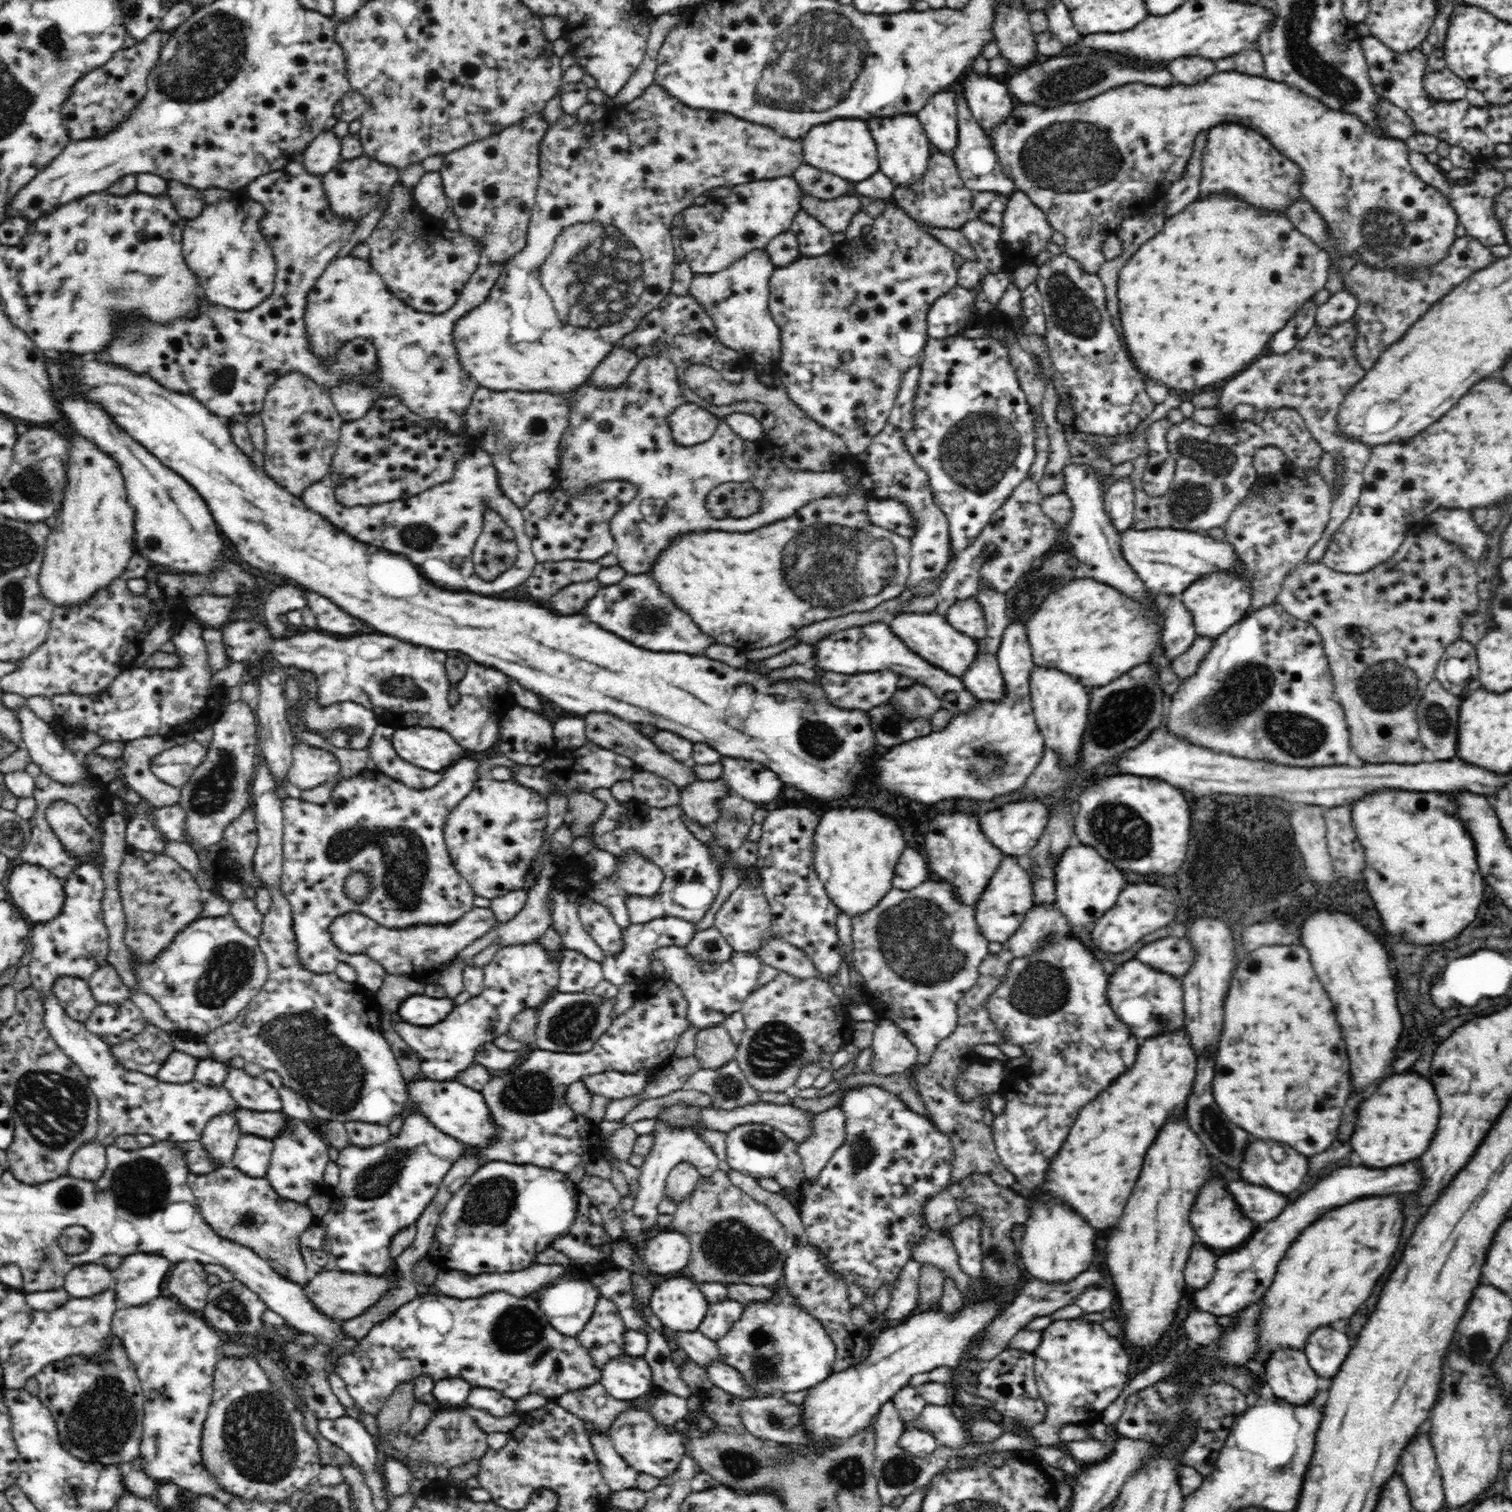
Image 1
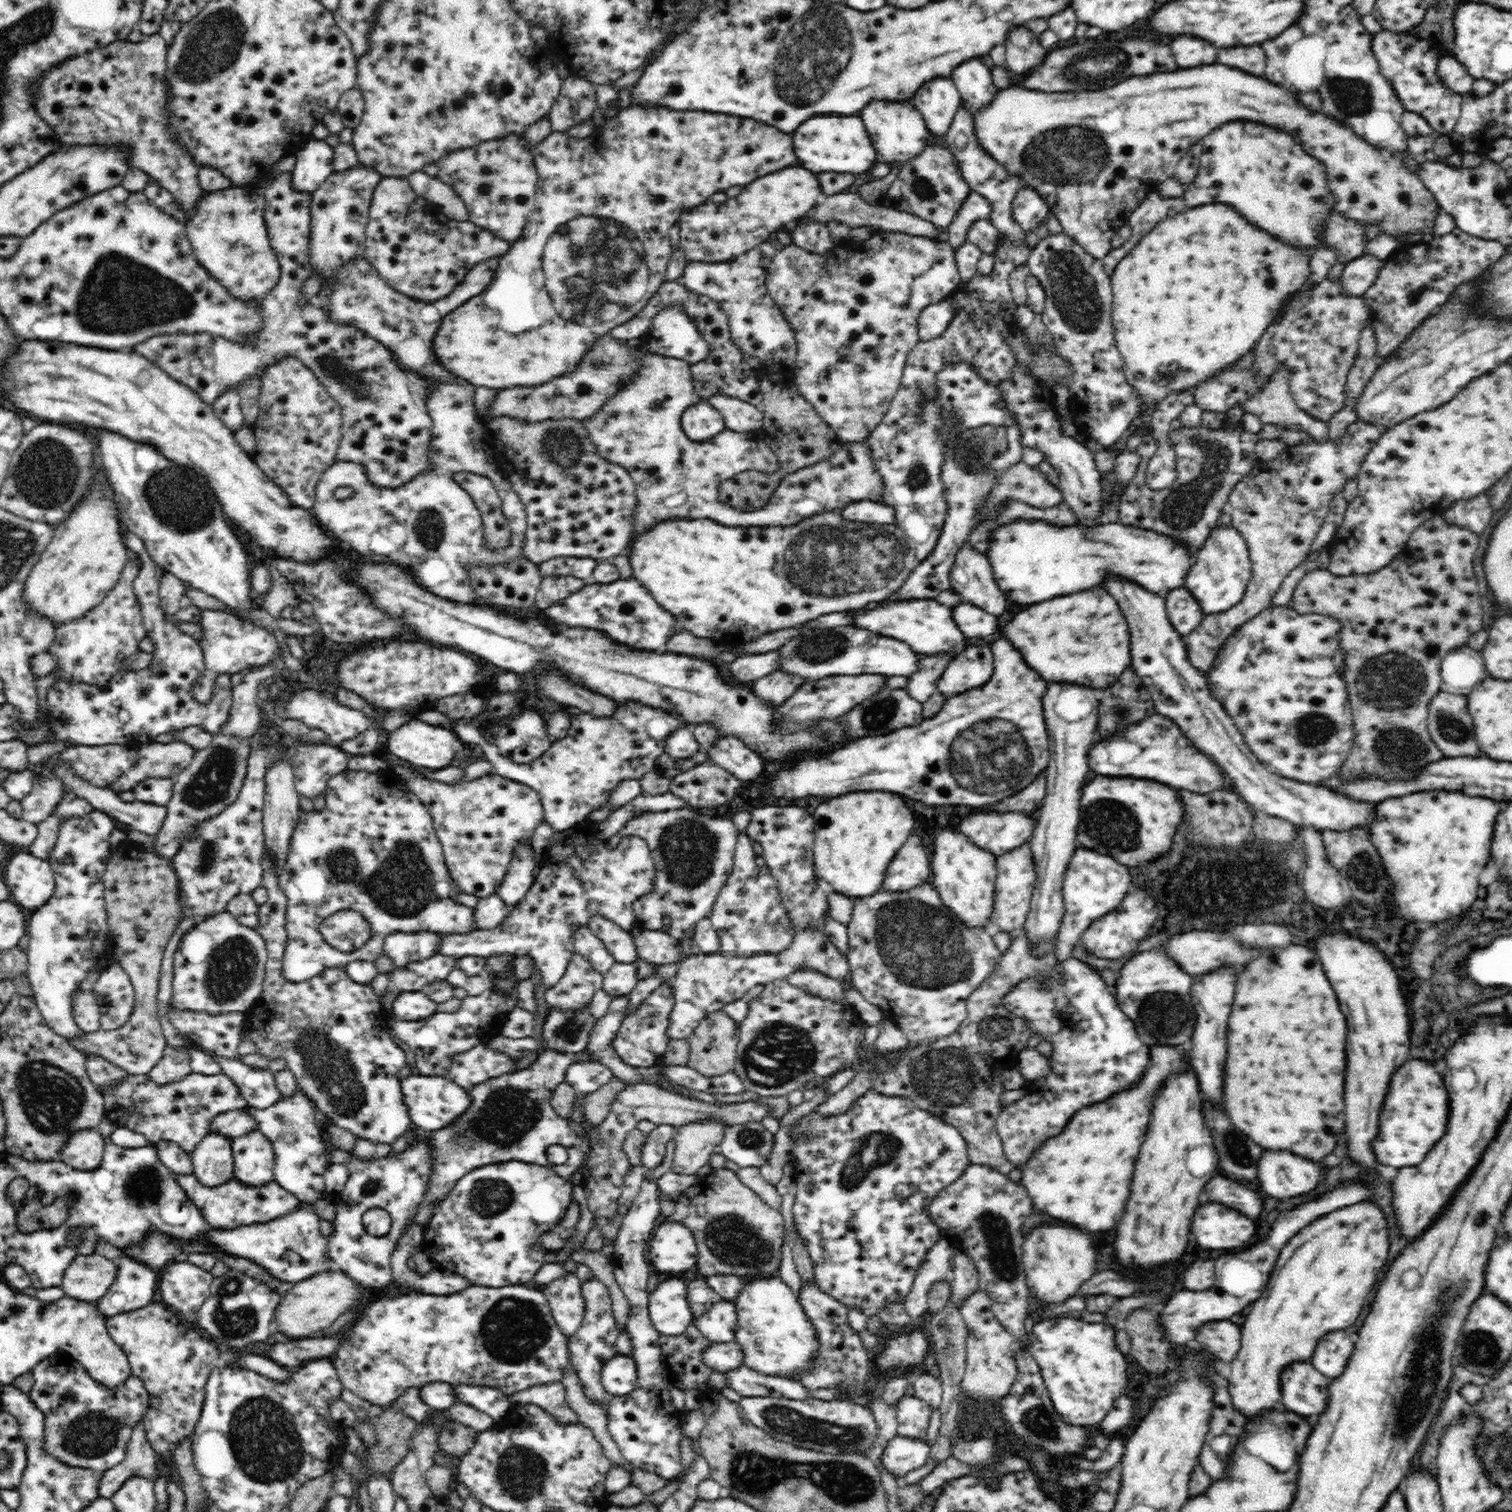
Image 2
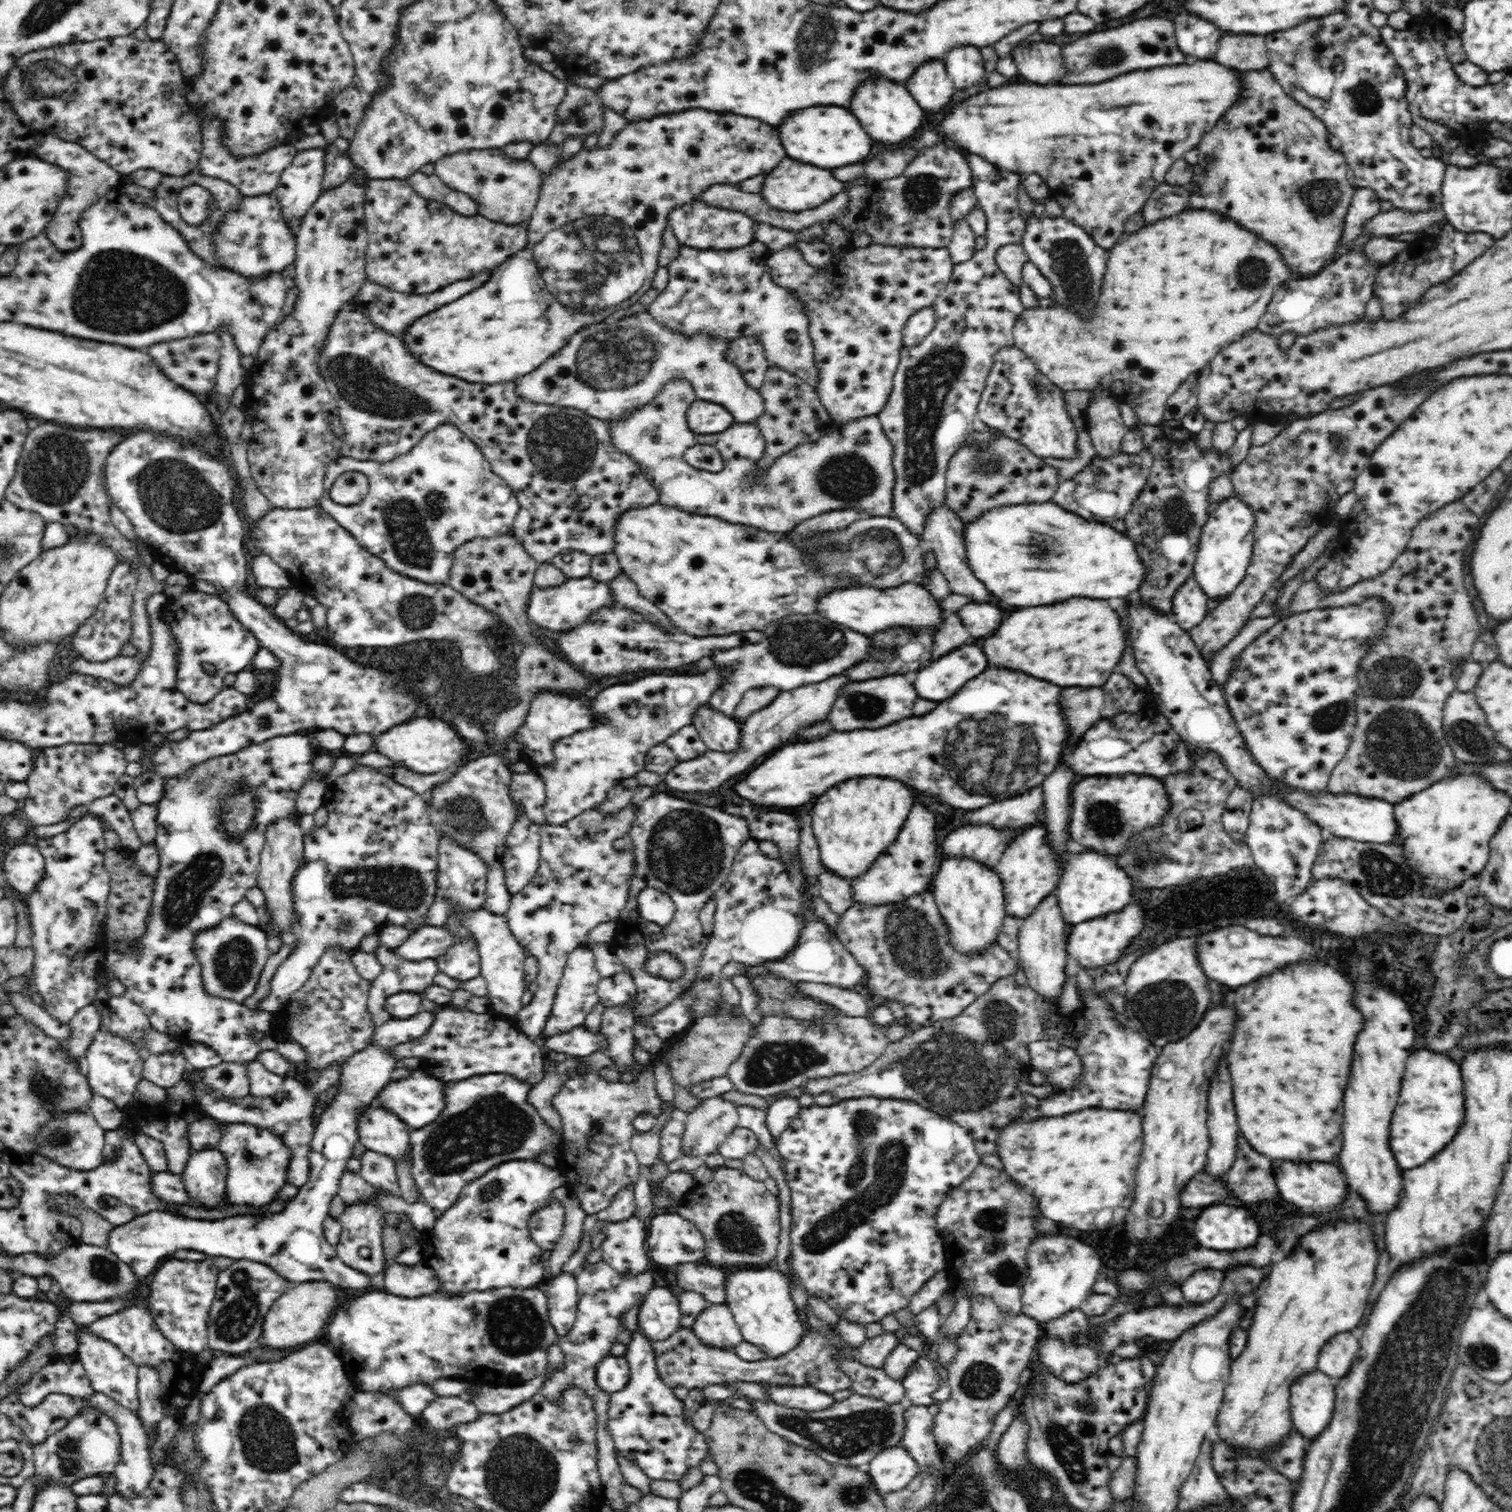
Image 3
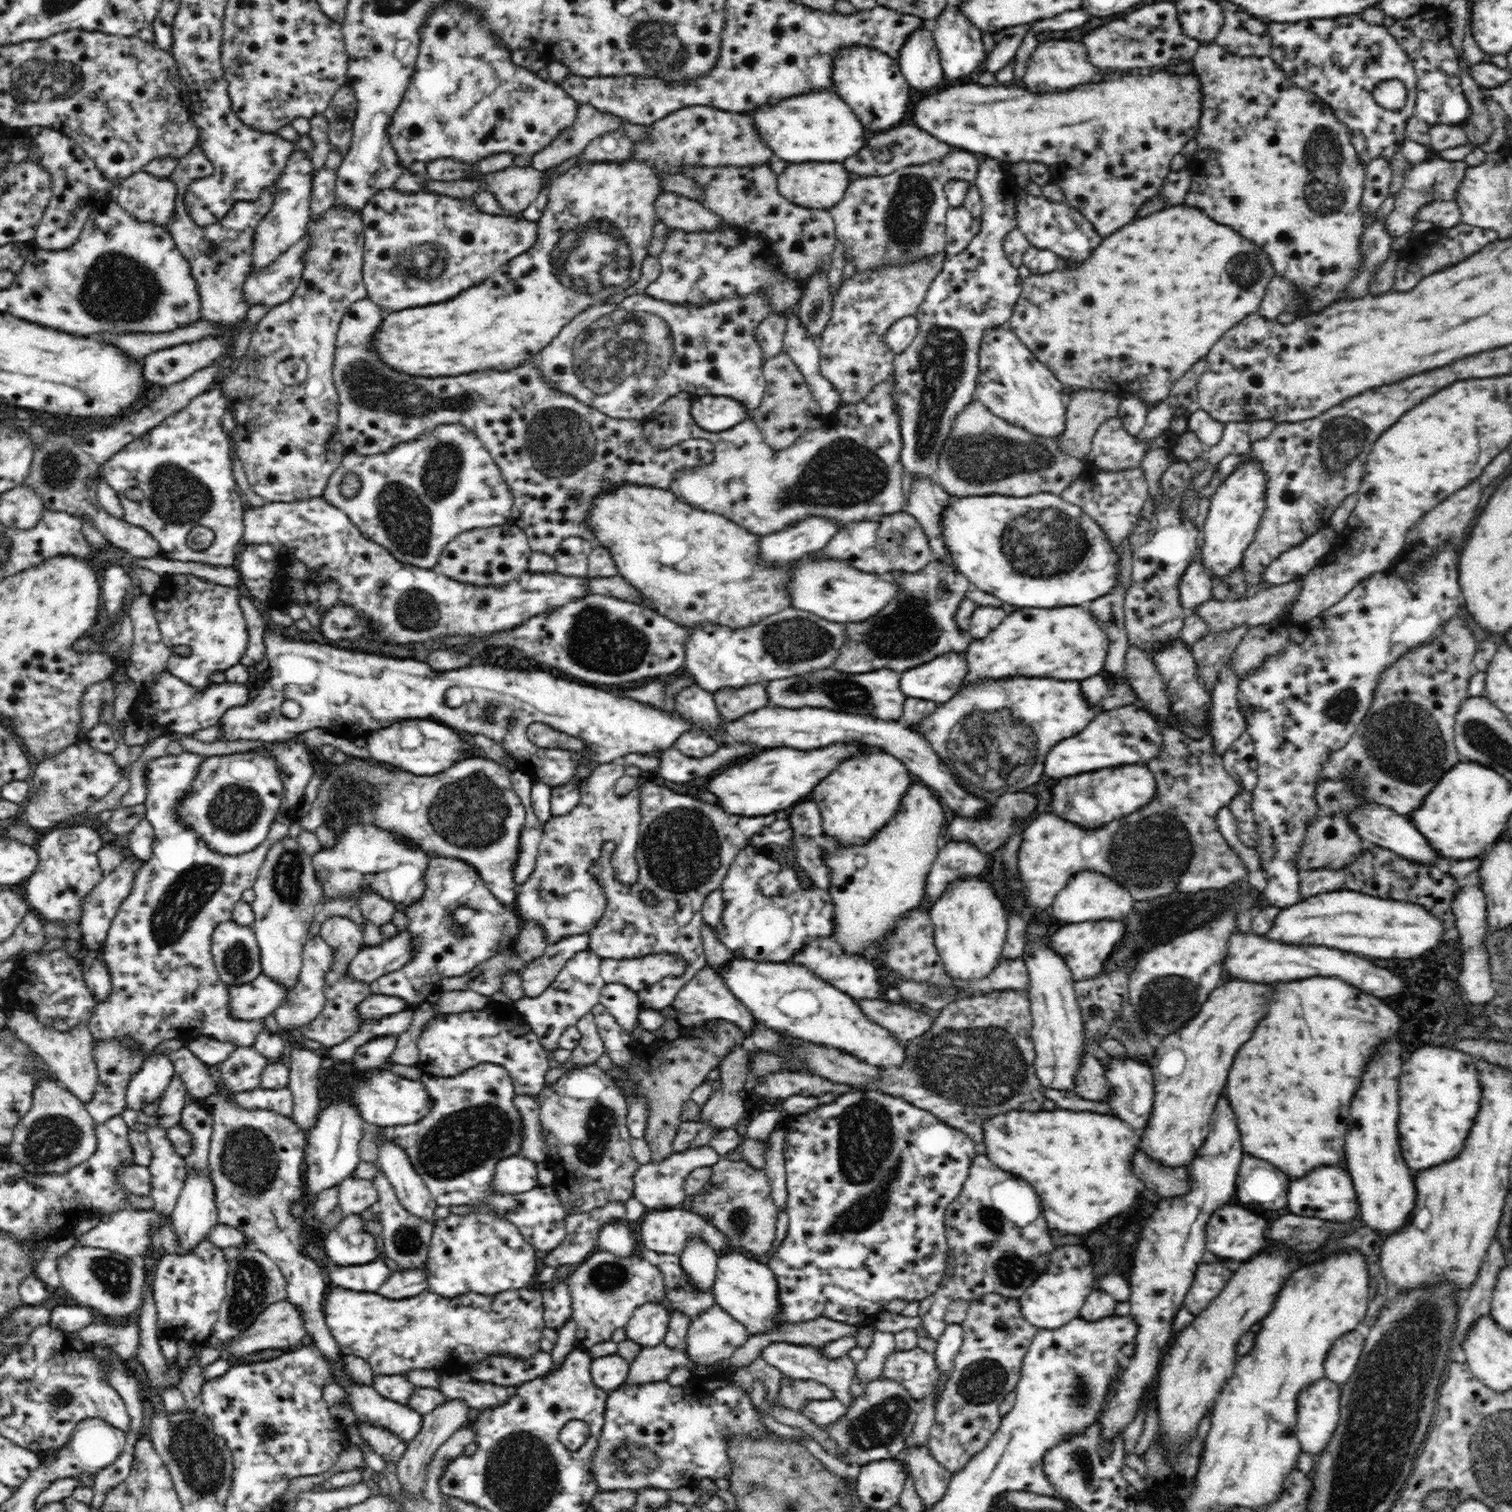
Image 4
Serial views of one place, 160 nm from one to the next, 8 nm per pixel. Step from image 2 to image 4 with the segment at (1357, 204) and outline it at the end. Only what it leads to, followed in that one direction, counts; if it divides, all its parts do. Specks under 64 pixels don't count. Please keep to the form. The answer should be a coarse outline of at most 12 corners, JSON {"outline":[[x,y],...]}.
{"outline":[[1196,72],[922,96],[939,141],[1046,165],[1104,238],[1157,194]]}

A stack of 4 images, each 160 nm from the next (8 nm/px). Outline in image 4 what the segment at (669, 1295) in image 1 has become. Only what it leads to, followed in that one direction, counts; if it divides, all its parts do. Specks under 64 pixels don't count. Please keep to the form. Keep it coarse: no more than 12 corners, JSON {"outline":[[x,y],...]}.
{"outline":[[666,1301],[639,1306],[626,1335],[643,1347],[663,1342]]}

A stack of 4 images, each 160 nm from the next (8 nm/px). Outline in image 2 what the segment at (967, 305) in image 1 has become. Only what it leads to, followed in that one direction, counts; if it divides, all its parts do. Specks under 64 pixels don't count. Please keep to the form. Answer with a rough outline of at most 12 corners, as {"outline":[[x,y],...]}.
{"outline":[[951,298],[932,304],[918,318],[921,341],[938,338],[956,314]]}

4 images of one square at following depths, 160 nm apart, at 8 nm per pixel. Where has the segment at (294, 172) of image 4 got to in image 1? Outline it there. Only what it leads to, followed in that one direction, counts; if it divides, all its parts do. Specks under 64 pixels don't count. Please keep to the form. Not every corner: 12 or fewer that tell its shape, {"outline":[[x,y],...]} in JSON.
{"outline":[[320,133],[300,156],[308,173],[322,176],[338,166],[341,138]]}

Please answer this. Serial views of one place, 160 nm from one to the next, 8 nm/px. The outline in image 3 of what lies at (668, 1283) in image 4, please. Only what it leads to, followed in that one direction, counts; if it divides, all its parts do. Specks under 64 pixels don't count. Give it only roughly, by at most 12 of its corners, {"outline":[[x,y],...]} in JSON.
{"outline":[[710,1264],[674,1268],[676,1289],[725,1304],[726,1274]]}

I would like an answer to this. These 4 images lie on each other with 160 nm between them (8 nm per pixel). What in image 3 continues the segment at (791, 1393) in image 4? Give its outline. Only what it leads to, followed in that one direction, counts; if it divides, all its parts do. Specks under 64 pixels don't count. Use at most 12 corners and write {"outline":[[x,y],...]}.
{"outline":[[692,1329],[653,1341],[659,1375],[688,1391],[739,1381],[852,1390],[840,1335],[808,1329],[775,1359],[708,1348]]}

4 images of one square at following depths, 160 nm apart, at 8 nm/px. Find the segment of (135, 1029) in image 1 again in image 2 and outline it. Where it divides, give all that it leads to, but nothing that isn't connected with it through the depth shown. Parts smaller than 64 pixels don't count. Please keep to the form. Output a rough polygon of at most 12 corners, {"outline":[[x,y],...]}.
{"outline":[[118,962],[92,989],[100,1031],[123,1027],[135,990]]}

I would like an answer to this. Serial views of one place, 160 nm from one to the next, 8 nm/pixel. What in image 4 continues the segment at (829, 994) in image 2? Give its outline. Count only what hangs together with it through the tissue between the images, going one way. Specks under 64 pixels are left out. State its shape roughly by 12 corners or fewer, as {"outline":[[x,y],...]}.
{"outline":[[899,1001],[854,1002],[900,1042],[922,1036],[933,1017]]}

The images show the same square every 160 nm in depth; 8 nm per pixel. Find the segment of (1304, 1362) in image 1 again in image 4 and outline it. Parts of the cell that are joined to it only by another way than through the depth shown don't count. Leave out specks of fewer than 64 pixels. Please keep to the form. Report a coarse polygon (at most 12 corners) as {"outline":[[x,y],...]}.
{"outline":[[1338,1384],[1298,1398],[1298,1440],[1320,1454],[1338,1426]]}

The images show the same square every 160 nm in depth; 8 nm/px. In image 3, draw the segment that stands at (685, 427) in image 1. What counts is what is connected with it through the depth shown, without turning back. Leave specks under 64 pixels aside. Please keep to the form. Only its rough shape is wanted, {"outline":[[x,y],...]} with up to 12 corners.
{"outline":[[691,400],[687,424],[696,434],[733,426],[718,403]]}

